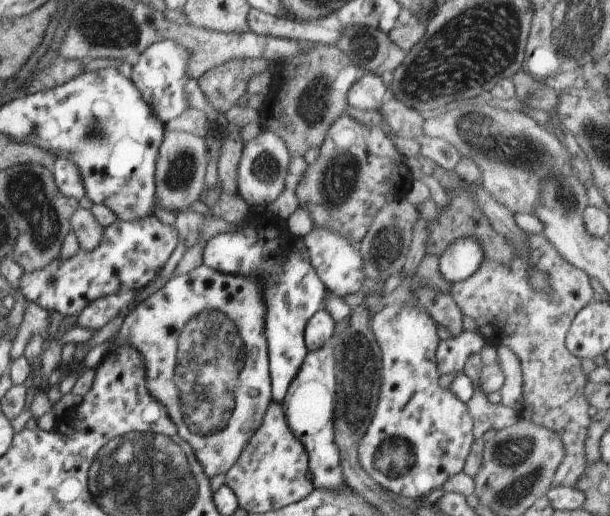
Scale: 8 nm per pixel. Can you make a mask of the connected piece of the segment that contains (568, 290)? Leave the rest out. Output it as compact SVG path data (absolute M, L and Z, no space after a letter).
M546 234L528 235L527 244L530 264L548 276L548 294L534 290L528 278L528 262L520 260L513 250L510 264L497 264L485 258L473 276L451 284L451 296L463 315L480 319L485 333L489 332L490 325L495 332L502 332L500 345L508 346L521 365L524 392L521 417L560 434L566 450L552 485L576 487L587 468L585 442L592 418L588 415L590 405L584 397L588 377L582 370L581 359L568 351L565 341L578 312L593 301L594 285L582 270L571 266L558 254Z

